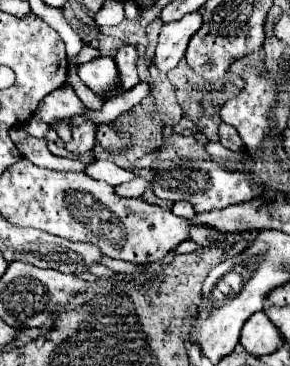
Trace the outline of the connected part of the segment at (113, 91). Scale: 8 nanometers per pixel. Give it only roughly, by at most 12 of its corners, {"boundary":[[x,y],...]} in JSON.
{"boundary":[[113,57],[81,65],[81,81],[99,97],[119,97]]}

